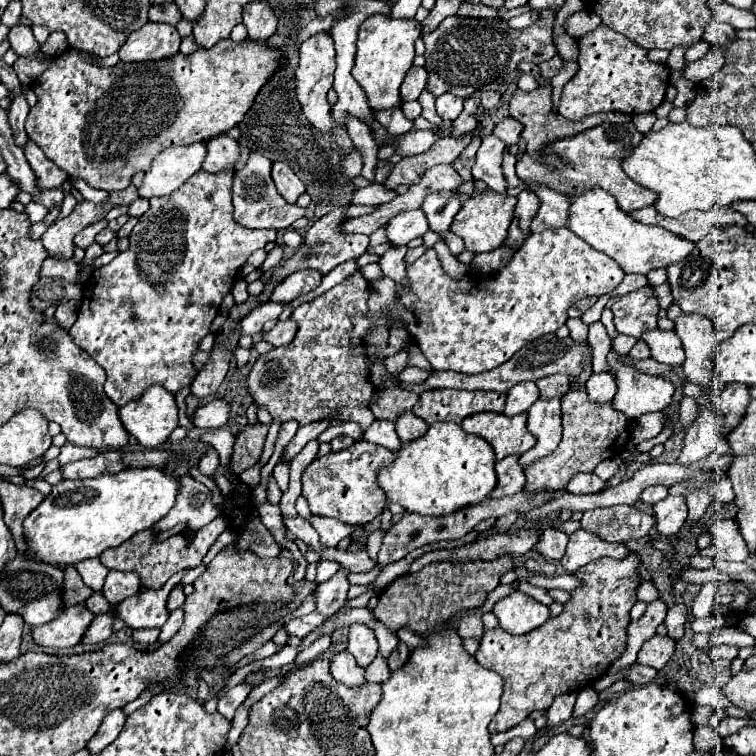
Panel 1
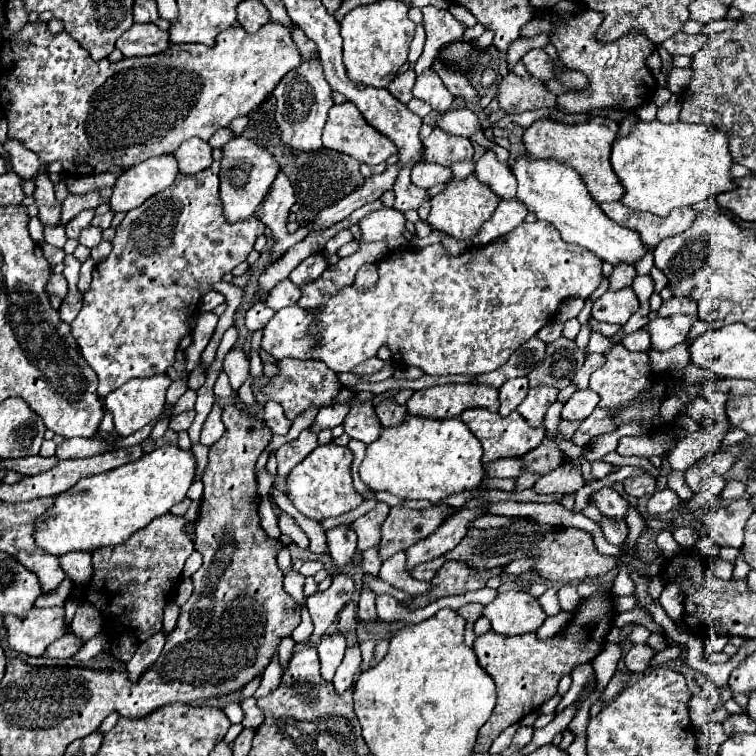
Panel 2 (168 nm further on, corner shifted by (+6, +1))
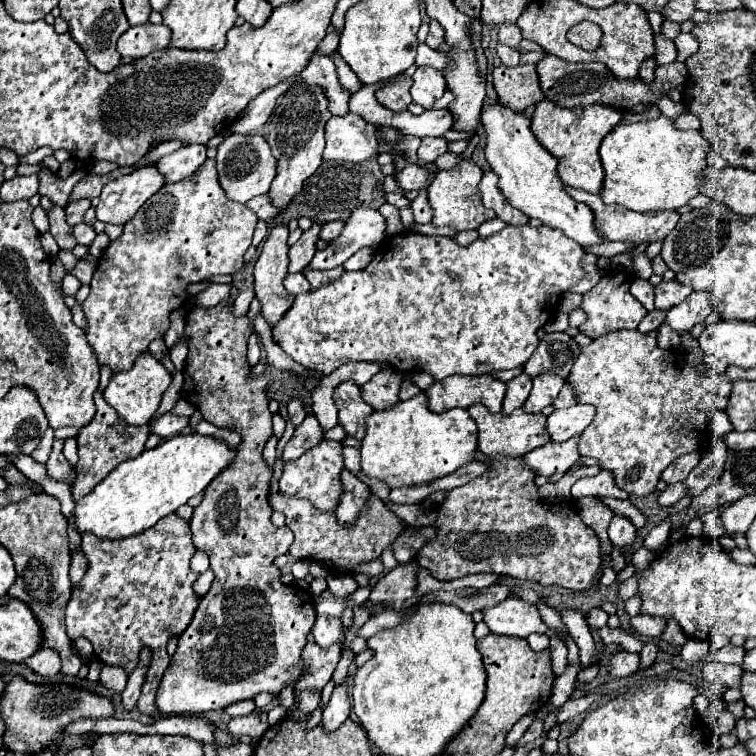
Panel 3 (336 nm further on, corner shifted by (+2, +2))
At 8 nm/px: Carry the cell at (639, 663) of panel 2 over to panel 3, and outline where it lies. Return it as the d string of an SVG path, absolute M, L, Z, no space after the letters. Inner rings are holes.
M618 652L612 656L610 660L610 676L612 678L620 678L620 676L630 676L638 670L638 654L630 654L630 652Z

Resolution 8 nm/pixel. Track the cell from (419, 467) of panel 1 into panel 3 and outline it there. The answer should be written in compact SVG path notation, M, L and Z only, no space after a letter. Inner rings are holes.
M420 392L410 400L400 400L392 408L374 410L366 416L366 436L360 448L362 472L386 482L390 488L424 484L426 480L442 478L474 460L476 440L476 422L464 408L434 414L428 410L428 396Z

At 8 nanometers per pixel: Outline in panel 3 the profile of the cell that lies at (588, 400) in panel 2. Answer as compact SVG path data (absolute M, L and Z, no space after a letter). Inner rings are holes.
M574 404L570 408L554 410L548 416L546 428L552 442L566 442L578 436L594 418L594 406L588 404Z

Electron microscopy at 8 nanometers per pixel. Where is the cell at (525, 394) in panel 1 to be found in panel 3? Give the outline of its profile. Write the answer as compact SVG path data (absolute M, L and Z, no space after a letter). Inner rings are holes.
M522 372L522 374L516 376L514 380L510 380L506 386L508 386L508 390L506 390L506 396L504 396L502 412L510 414L512 410L522 408L522 404L526 402L526 398L528 398L528 394L530 394L530 388L532 388L532 378Z

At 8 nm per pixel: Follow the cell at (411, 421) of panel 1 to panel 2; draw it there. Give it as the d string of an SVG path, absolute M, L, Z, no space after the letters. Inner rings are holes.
M384 399L376 405L376 413L378 413L378 419L380 419L380 425L384 429L390 429L390 427L398 427L404 419L406 419L406 407L402 405L396 405L394 399Z

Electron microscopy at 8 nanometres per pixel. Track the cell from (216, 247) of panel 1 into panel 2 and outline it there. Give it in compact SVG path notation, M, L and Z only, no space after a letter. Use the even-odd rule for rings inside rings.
M214 161L198 175L178 175L172 187L156 193L134 211L128 211L112 239L112 253L104 263L94 267L92 285L82 295L82 309L70 327L82 357L100 379L98 395L102 399L134 377L162 375L174 365L178 345L190 333L190 317L196 315L200 307L200 285L204 297L212 291L214 283L222 281L226 273L248 257L256 237L264 233L266 225L256 217L234 225L224 221L218 195L218 171L220 163Z

